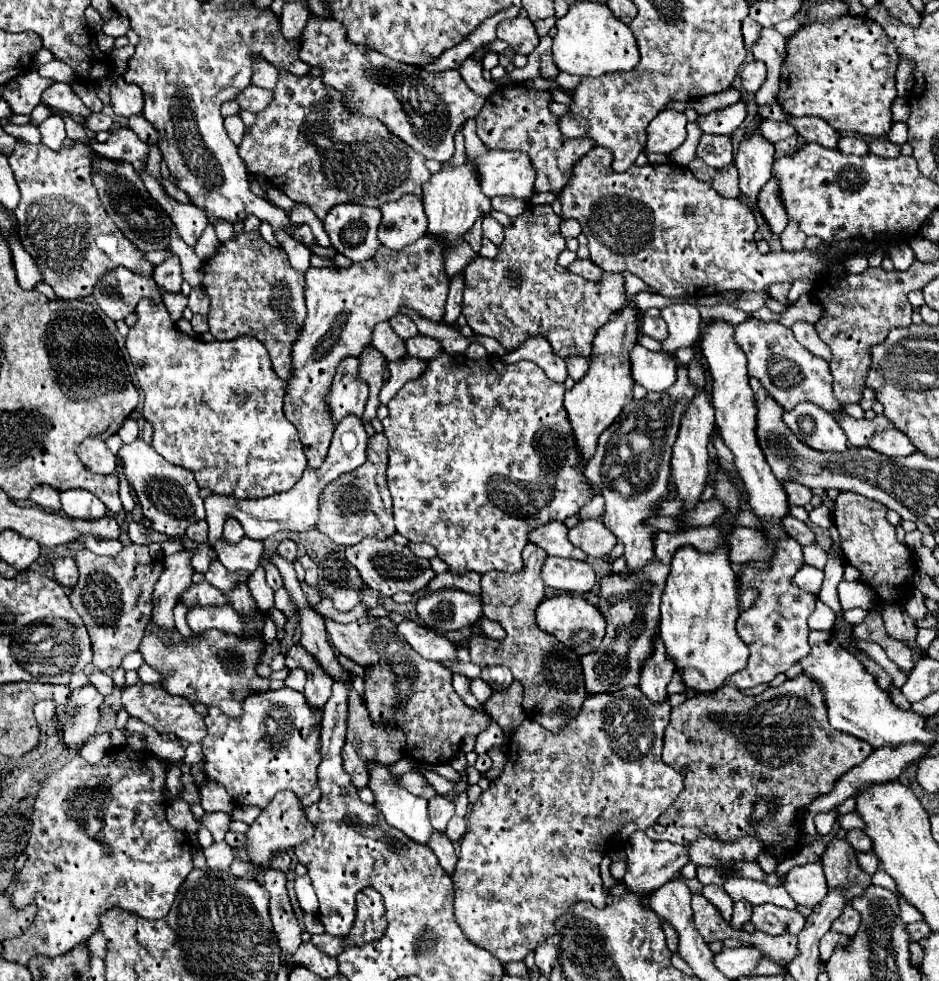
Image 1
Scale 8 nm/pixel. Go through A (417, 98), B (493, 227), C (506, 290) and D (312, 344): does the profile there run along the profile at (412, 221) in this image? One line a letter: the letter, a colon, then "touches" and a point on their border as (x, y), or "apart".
A: apart
B: apart
C: apart
D: touches (403, 248)

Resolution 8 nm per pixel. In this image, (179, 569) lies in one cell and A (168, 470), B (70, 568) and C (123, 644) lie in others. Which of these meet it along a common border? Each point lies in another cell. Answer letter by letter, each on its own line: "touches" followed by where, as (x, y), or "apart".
A: touches (175, 552)
B: apart
C: touches (153, 591)

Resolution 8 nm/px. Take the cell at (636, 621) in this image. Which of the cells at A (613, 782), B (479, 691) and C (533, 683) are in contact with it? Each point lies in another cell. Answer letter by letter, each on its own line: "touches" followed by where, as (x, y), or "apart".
A: touches (614, 691)
B: apart
C: touches (583, 676)

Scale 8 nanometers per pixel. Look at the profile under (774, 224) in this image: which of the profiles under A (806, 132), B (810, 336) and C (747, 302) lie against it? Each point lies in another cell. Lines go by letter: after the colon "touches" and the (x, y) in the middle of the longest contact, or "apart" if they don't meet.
A: apart
B: apart
C: apart

